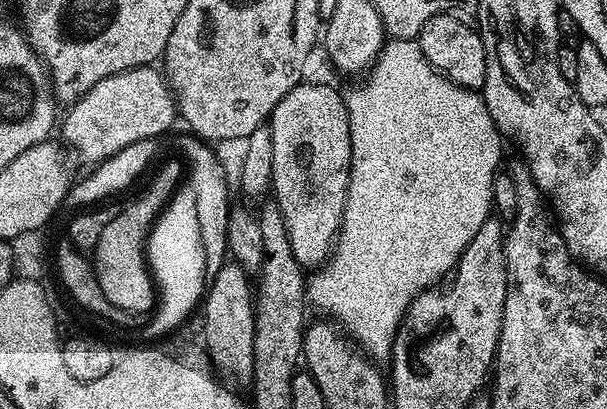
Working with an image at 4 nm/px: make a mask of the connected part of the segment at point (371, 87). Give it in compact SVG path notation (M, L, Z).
M388 39L379 52L375 63L371 65L366 73L364 84L359 84L350 93L346 93L347 113L349 114L349 130L351 131L351 173L349 174L349 186L347 187L347 201L343 211L343 224L339 228L337 247L332 251L329 259L310 277L305 288L305 296L324 312L324 317L338 322L348 337L372 361L390 361L391 347L395 345L395 336L399 333L399 325L402 316L406 314L407 308L417 299L419 295L434 289L435 283L444 276L452 275L453 269L459 263L461 254L469 242L473 242L473 234L481 230L493 212L493 201L495 199L495 178L500 171L499 159L503 156L504 137L499 127L493 122L489 110L485 106L482 95L478 91L463 88L459 84L448 80L442 72L439 72L425 58L418 39L397 40Z

